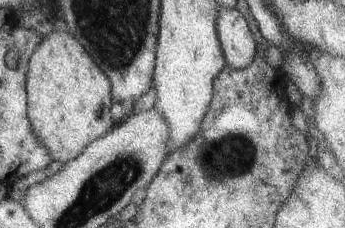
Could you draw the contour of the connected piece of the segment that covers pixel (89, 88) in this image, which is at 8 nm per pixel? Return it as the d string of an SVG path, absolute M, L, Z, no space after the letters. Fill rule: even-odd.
M55 30L43 38L28 58L26 115L36 140L48 150L50 160L66 163L116 123L109 114L110 80L69 32Z

